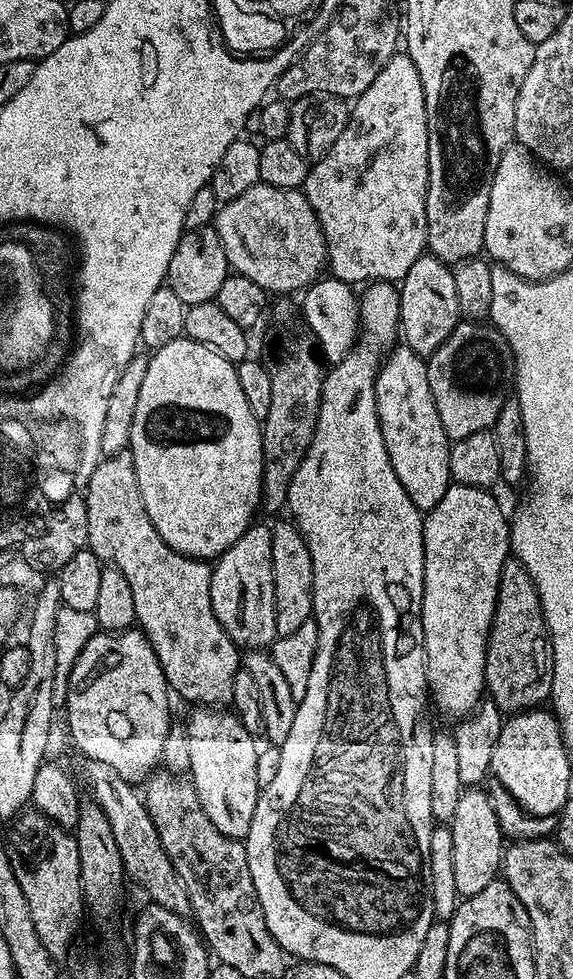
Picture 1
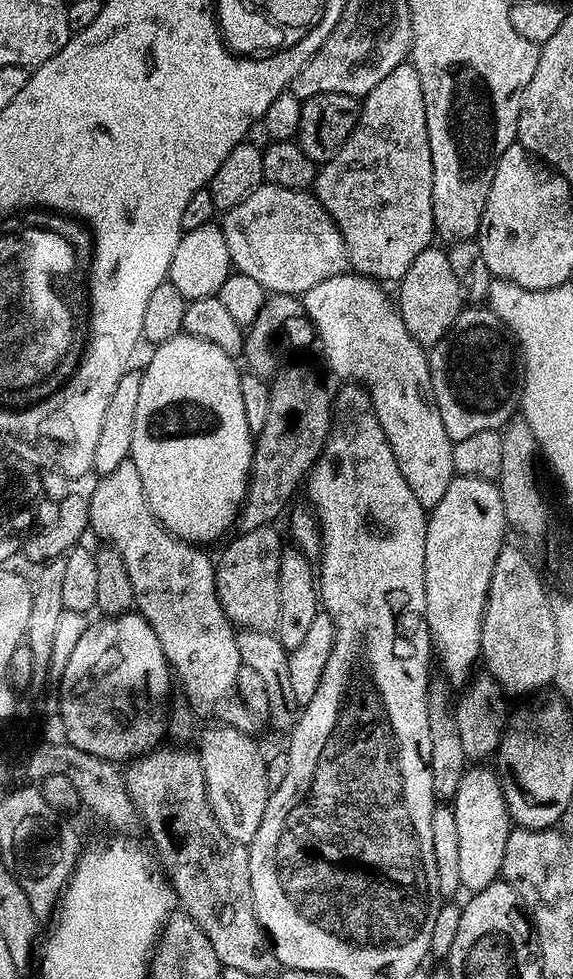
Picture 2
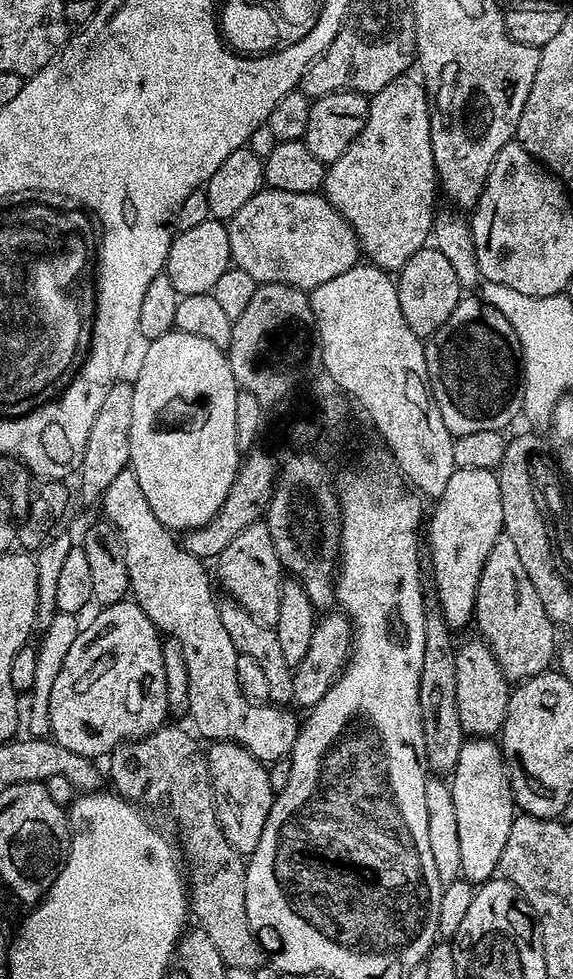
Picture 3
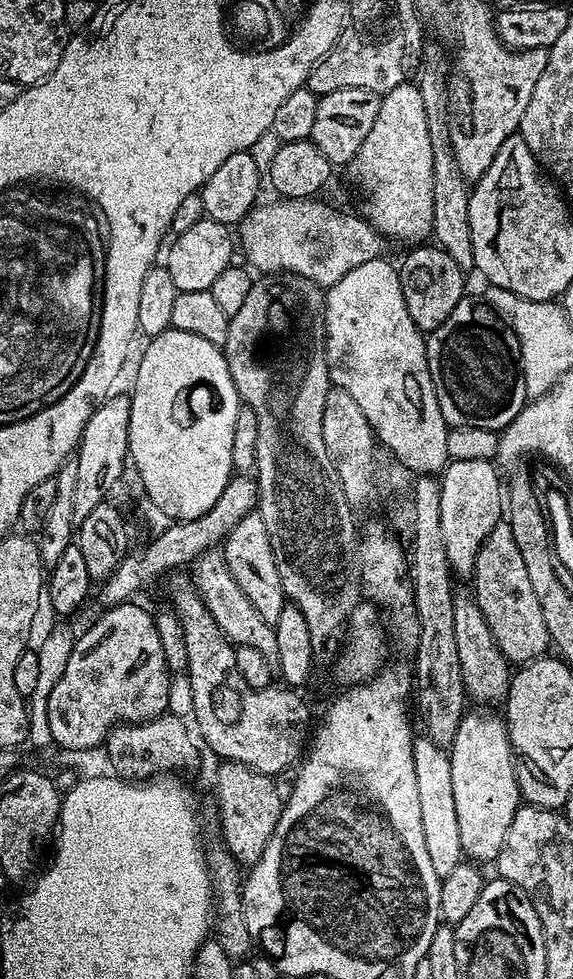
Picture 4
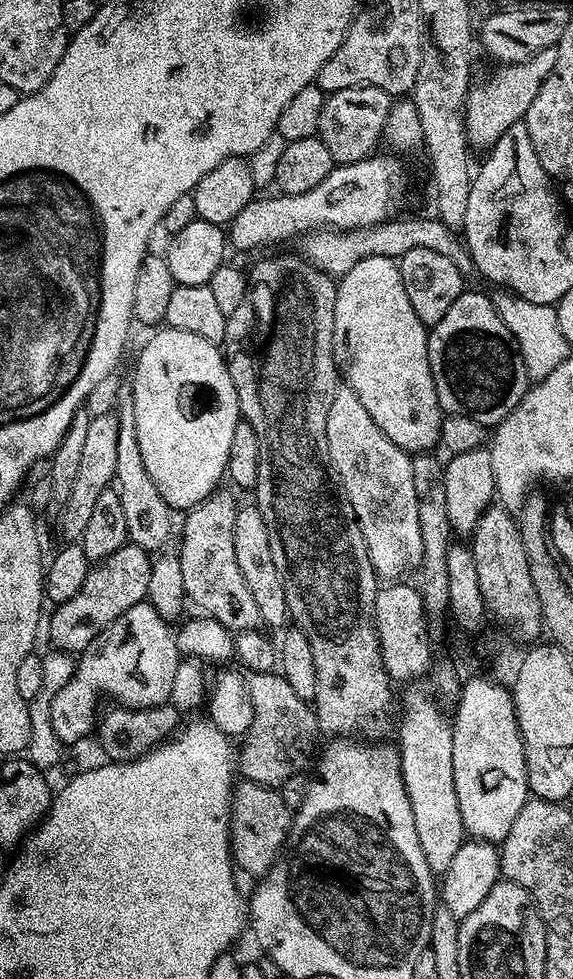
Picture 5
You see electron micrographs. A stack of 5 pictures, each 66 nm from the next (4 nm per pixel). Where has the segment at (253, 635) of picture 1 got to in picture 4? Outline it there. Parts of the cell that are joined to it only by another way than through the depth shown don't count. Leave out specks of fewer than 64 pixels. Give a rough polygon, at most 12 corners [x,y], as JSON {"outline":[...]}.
{"outline":[[259,511],[222,551],[234,582],[274,626],[286,597]]}

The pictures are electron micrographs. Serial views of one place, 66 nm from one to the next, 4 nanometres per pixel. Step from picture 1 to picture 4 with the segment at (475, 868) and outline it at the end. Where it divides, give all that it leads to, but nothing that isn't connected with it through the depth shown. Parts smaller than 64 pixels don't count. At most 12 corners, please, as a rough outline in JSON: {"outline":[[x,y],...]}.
{"outline":[[469,711],[450,749],[462,850],[494,862],[522,797],[507,723]]}

